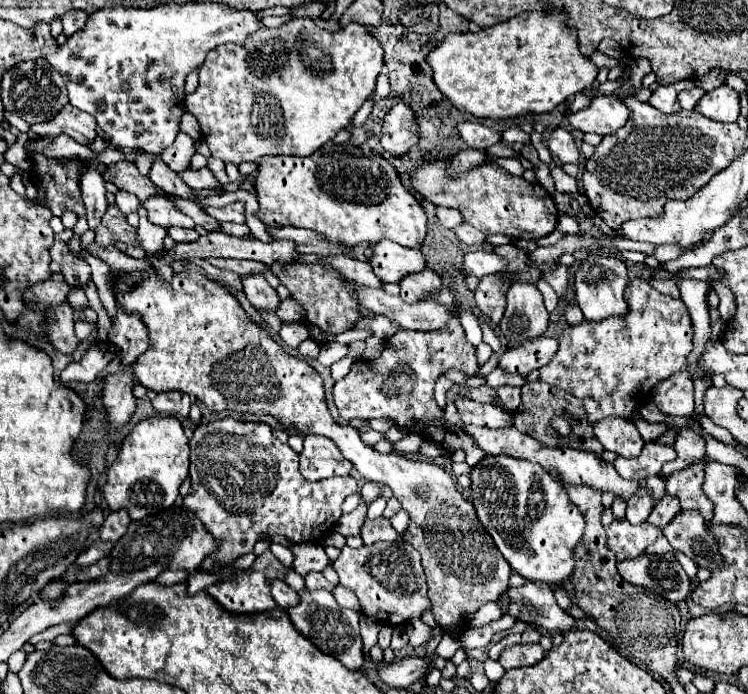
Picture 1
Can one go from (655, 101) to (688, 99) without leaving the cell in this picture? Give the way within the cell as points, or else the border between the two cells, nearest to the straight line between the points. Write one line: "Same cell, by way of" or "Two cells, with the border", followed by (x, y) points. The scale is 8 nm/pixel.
Two cells, with the border (680, 108), (680, 105), (677, 101), (677, 95), (679, 95), (681, 91), (692, 89), (695, 86)

